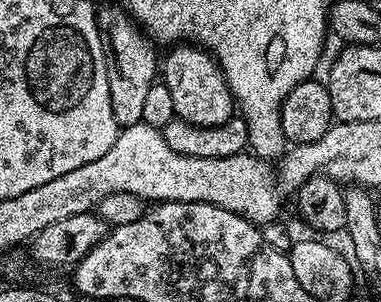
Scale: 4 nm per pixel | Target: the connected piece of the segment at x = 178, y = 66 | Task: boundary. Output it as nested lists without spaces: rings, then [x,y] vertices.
[[[177,45],[163,59],[163,81],[171,89],[176,118],[200,127],[223,125],[234,118],[235,100],[220,63],[203,47]]]

